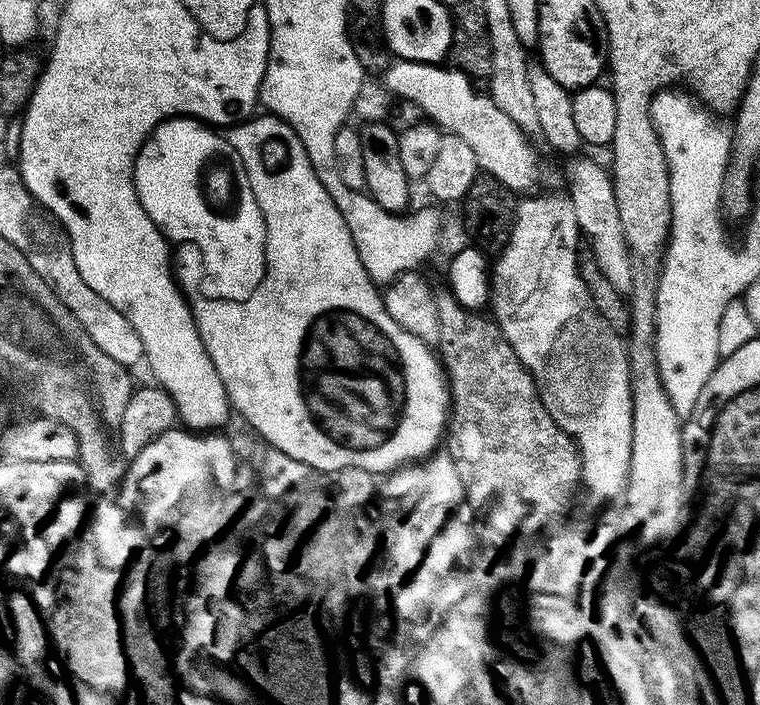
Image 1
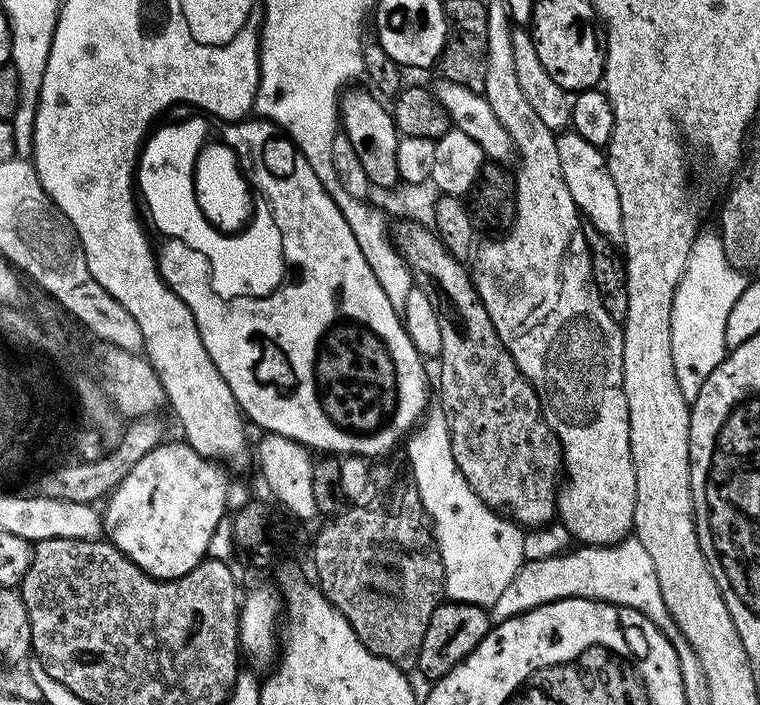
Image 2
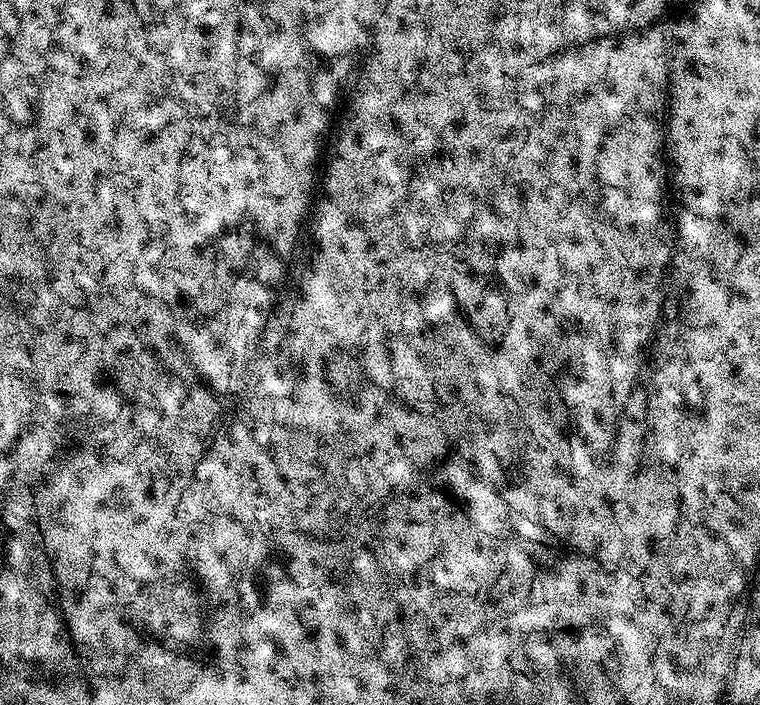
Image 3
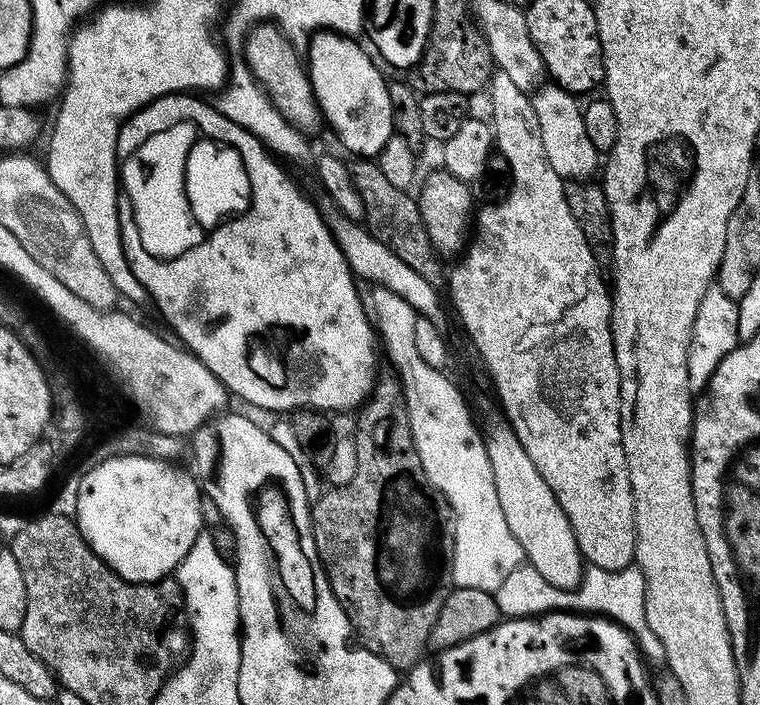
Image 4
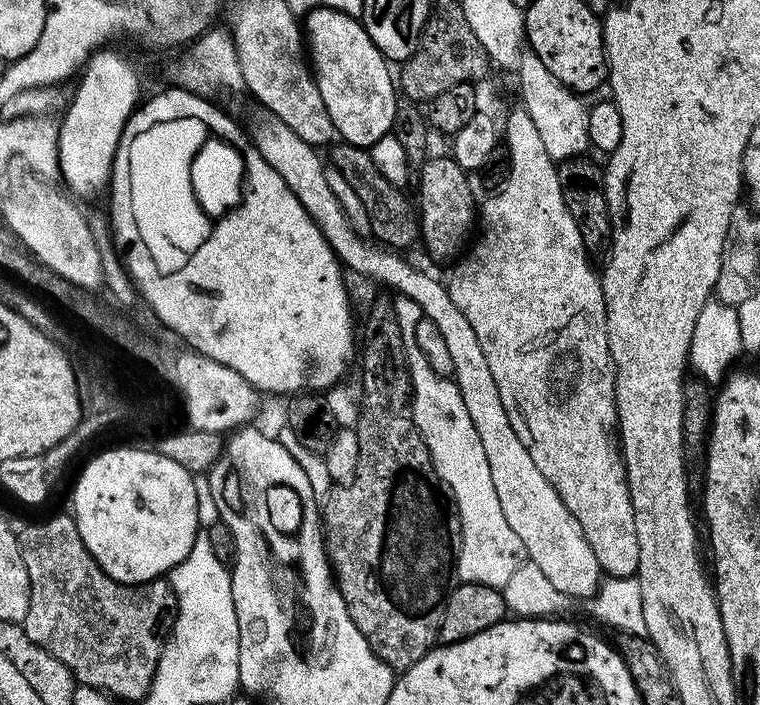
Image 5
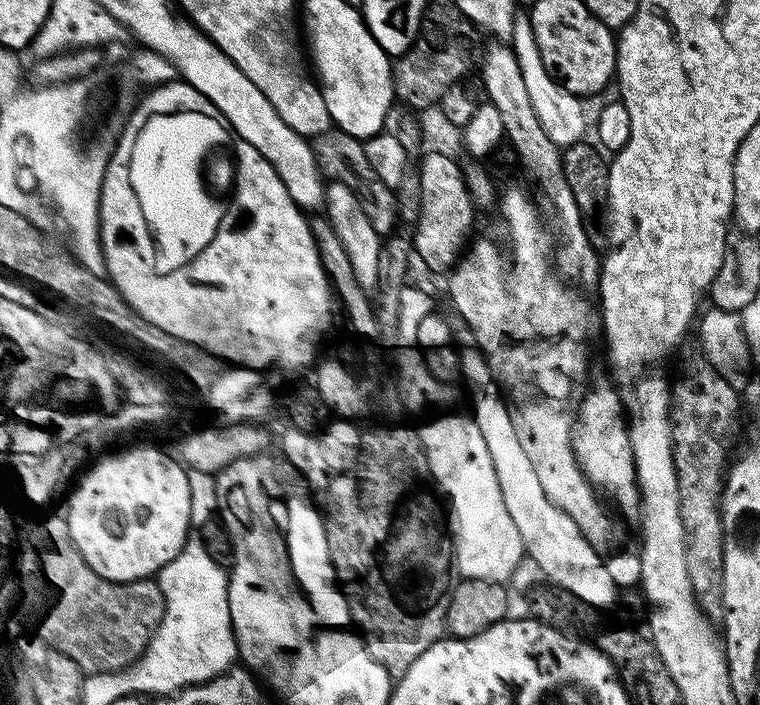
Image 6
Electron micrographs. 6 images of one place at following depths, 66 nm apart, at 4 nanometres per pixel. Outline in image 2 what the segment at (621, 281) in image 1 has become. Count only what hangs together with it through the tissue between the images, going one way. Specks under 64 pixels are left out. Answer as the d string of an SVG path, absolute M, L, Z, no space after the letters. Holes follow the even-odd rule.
M564 130L557 135L558 162L562 166L562 178L574 198L577 210L587 223L600 233L608 242L620 242L623 238L622 211L618 203L618 189L614 187L614 178L610 178L607 155L596 148L582 134Z

